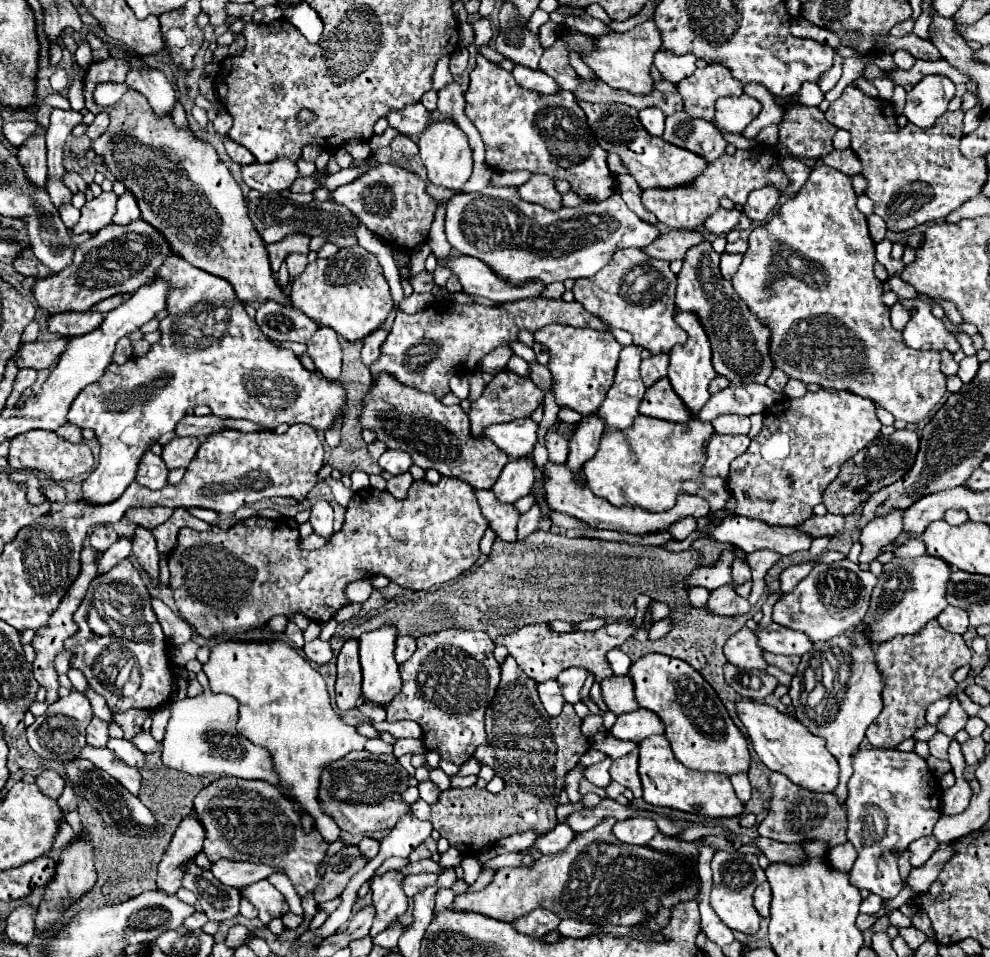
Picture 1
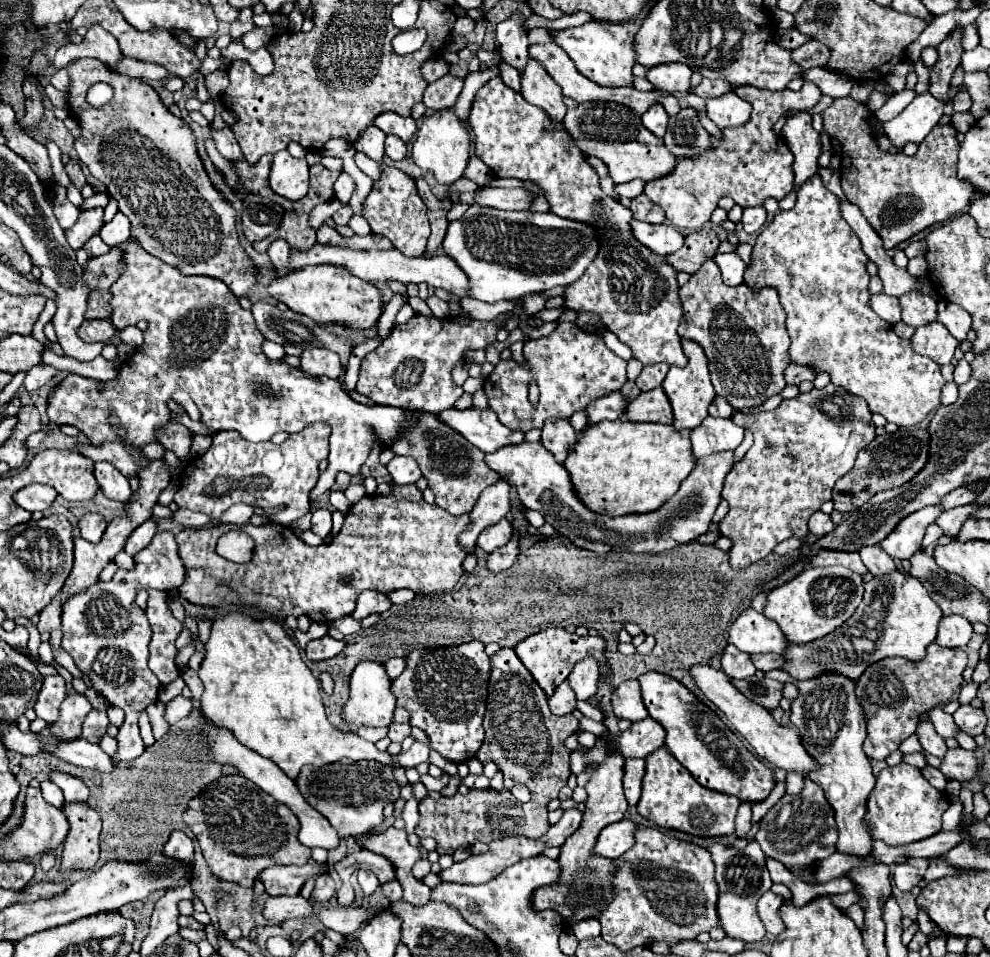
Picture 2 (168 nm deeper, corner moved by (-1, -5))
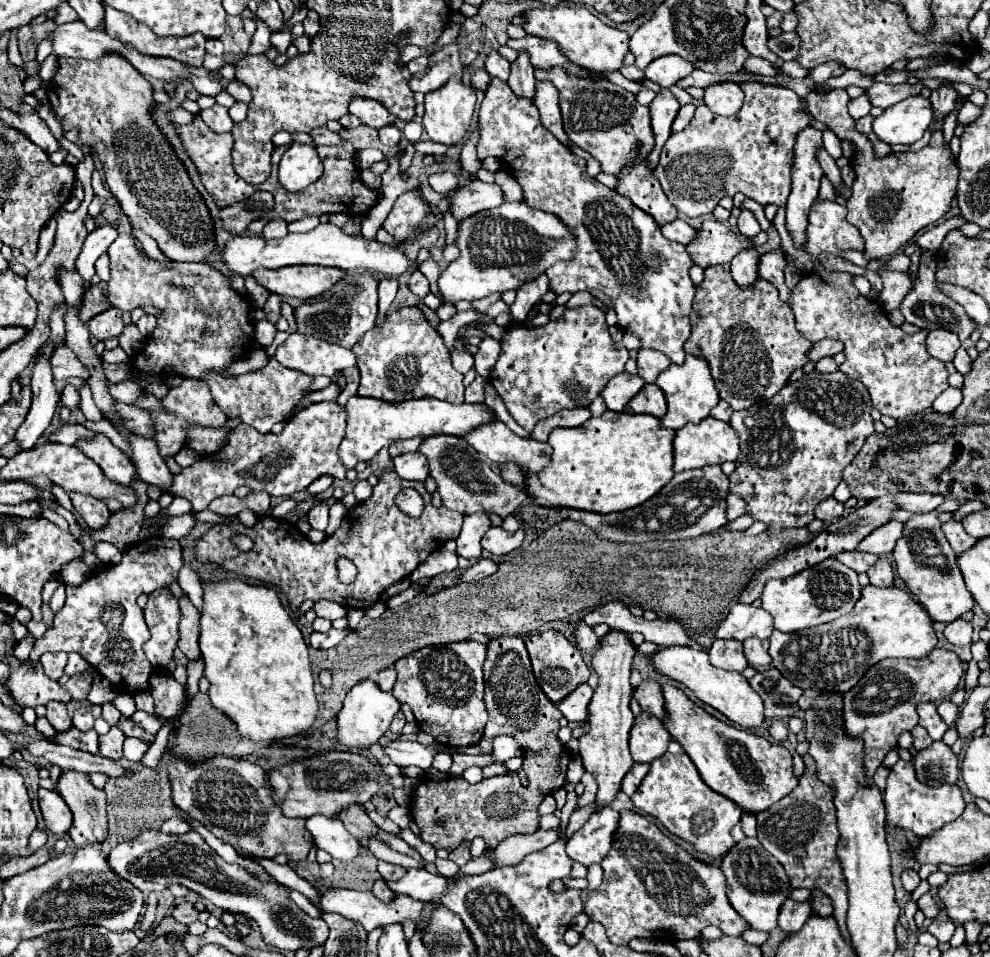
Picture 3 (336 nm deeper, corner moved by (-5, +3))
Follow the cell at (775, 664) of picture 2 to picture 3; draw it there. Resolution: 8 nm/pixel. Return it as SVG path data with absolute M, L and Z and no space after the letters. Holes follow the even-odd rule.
M749 637L743 641L743 653L745 653L747 661L753 665L769 665L771 663L767 647L769 647L769 639Z

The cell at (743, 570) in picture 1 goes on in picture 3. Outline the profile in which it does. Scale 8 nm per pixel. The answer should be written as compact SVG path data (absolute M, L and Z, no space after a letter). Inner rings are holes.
M805 373L799 381L787 383L775 397L759 401L757 405L735 411L731 425L739 435L739 459L735 471L729 477L731 493L745 497L747 513L755 521L763 521L769 533L779 533L789 527L805 527L815 515L815 505L825 497L831 497L835 487L843 479L843 469L861 451L861 445L869 435L875 433L871 419L871 397L865 385L849 379L845 373Z

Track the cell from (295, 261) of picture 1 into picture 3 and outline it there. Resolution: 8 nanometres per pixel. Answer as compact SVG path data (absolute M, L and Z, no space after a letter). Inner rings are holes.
M281 217L271 219L271 221L263 227L263 235L265 235L265 237L269 237L269 239L285 237L285 235L287 235L287 221L285 221L285 219L281 219Z

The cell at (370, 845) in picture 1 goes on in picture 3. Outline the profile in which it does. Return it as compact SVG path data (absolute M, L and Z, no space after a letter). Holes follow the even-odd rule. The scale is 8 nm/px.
M381 879L375 881L375 885L373 885L373 895L375 895L379 901L387 901L387 903L391 903L391 901L395 899L395 893L393 893Z

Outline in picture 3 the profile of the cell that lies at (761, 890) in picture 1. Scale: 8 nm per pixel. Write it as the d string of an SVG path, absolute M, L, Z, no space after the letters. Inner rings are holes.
M785 901L785 905L781 907L779 913L779 927L787 933L797 933L803 923L813 915L813 907L811 903L797 903L797 901Z

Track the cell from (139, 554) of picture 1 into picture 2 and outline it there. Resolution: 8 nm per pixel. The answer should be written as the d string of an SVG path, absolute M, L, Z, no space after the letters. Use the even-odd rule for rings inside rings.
M149 589L149 605L145 613L153 627L153 639L149 643L149 669L157 675L161 685L169 685L179 677L179 669L175 665L175 639L181 633L181 623L167 607L167 593L159 589Z

